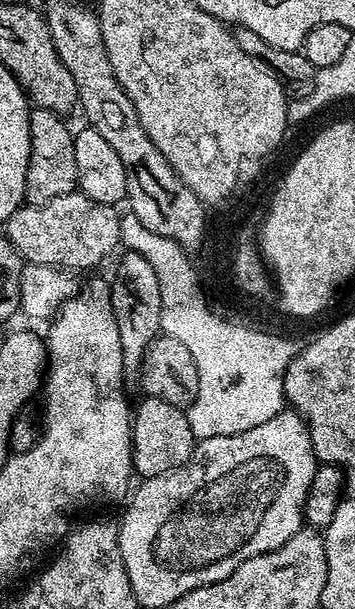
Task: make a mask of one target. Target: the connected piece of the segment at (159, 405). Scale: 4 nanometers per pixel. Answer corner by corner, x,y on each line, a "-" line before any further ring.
146,395
141,405
132,413
133,467
141,478
162,476
176,468
185,467
191,458
195,437
189,425
188,415
182,409
162,398

